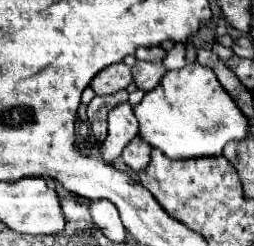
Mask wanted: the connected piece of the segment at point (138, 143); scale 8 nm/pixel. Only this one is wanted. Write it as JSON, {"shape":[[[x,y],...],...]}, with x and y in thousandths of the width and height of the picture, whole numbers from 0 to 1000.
{"shape":[[[535,557],[488,606],[480,646],[488,646],[496,679],[512,679],[535,703],[559,703],[583,679],[583,663],[591,663],[591,622],[598,622],[598,598],[583,581],[567,581],[551,557]]]}

